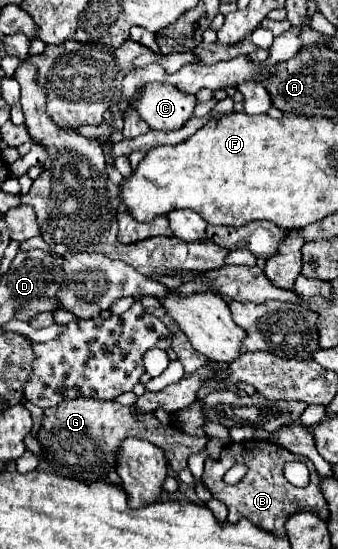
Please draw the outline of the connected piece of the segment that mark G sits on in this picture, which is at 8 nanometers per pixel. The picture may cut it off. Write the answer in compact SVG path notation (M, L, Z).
M94 398L66 400L56 408L48 408L44 414L46 418L38 434L44 462L48 462L56 474L82 482L106 480L108 472L116 470L118 446L126 438L140 438L158 444L158 448L162 448L166 454L168 468L176 474L184 470L188 466L188 458L202 452L210 440L208 436L190 436L174 424L162 424L154 414L142 414L138 420L134 416L134 406L102 402Z

